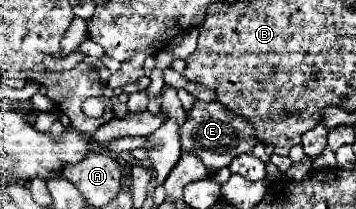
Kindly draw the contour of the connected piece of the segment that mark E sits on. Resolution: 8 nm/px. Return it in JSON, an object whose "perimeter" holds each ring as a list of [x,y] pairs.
{"perimeter":[[[195,99],[193,107],[185,113],[187,113],[187,117],[179,127],[181,149],[183,149],[183,153],[195,153],[197,157],[201,157],[201,161],[205,163],[205,167],[209,171],[217,173],[219,169],[229,167],[229,163],[237,155],[249,153],[253,149],[253,145],[257,143],[255,129],[249,125],[249,121],[245,117],[231,113],[225,105],[221,105],[217,101],[205,103],[205,101]]]}

